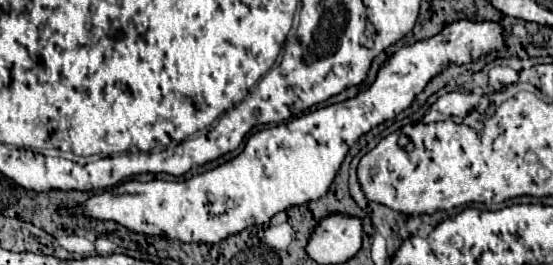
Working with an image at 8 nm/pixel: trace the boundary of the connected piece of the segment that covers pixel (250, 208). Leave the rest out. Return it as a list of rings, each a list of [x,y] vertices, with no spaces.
[[[468,18],[454,20],[436,36],[398,48],[380,66],[374,84],[356,98],[302,114],[298,120],[252,134],[242,154],[214,170],[180,182],[152,180],[142,184],[128,180],[112,190],[90,196],[82,202],[78,212],[86,212],[86,216],[94,220],[114,220],[128,230],[146,236],[164,236],[196,244],[222,242],[228,236],[242,232],[246,226],[264,224],[276,212],[324,196],[348,150],[360,136],[404,112],[426,88],[426,84],[446,70],[446,66],[478,62],[490,52],[504,48],[504,28],[500,22]]]

